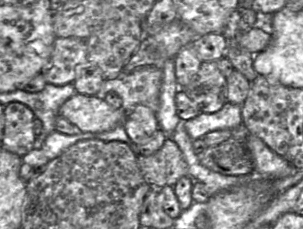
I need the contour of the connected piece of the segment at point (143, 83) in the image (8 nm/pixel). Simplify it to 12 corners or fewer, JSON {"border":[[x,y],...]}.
{"border":[[162,69],[122,70],[96,97],[115,92],[124,112],[143,105],[157,113]]}

